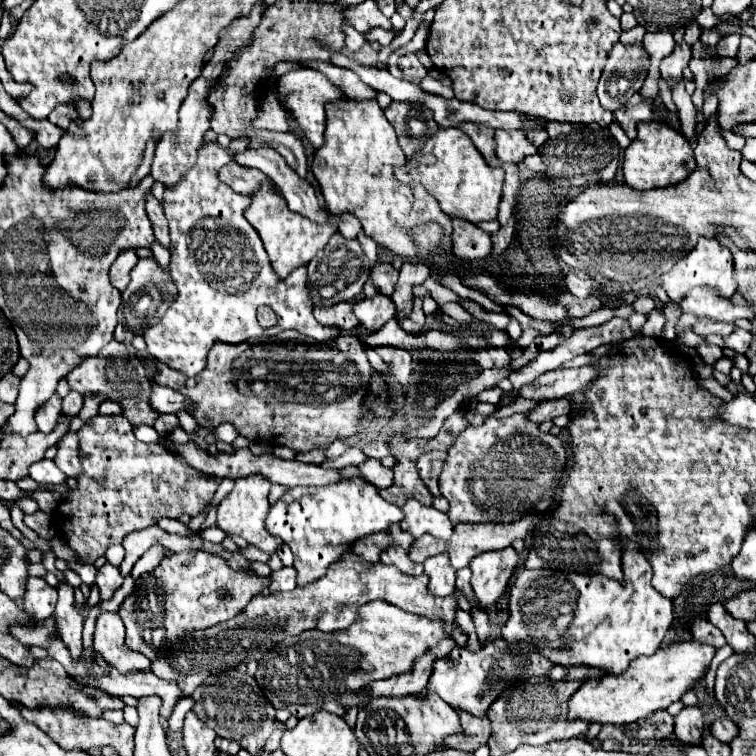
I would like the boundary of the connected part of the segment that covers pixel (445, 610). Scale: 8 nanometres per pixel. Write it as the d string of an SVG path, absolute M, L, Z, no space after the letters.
M350 552L350 554L344 554L344 560L332 564L326 576L322 576L314 584L308 584L302 588L298 586L292 592L280 592L280 594L270 594L270 596L257 594L236 618L222 624L222 628L236 628L244 622L258 622L258 624L268 622L268 624L286 628L288 634L300 634L304 630L316 628L322 618L322 624L326 620L326 628L332 626L332 630L342 630L358 620L358 610L364 604L378 600L378 598L406 612L426 616L430 620L444 620L448 626L452 626L456 600L452 596L436 598L428 594L426 584L428 584L426 576L408 576L408 574L402 574L394 566L386 566L382 562L372 564L372 562L362 560L354 552Z

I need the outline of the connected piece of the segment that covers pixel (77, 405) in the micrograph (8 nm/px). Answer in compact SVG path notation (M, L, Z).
M70 392L70 394L64 398L62 410L64 410L64 414L68 414L68 416L78 416L78 412L82 410L82 396L80 396L78 392Z

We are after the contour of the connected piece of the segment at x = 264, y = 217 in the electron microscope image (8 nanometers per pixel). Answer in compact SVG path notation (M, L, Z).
M262 188L260 192L256 192L244 216L260 234L264 248L268 252L270 264L280 278L286 278L292 270L306 266L312 260L312 256L316 256L318 248L324 248L330 236L336 232L336 228L332 226L320 226L296 212L290 212L286 208L286 200L278 192L272 192L272 188Z

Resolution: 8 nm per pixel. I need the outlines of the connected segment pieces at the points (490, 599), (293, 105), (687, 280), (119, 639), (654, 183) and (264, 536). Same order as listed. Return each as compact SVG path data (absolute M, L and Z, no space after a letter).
M504 548L500 552L484 552L476 556L476 560L472 560L472 590L482 606L490 608L504 596L516 564L518 554L514 548Z
M300 68L296 72L288 72L278 78L278 90L284 94L284 106L290 110L290 114L300 122L306 138L314 148L320 148L324 144L324 130L326 130L326 110L324 106L328 102L344 98L344 92L334 86L324 74L312 68Z
M702 236L692 252L680 258L666 274L662 274L662 286L670 296L670 300L676 304L686 296L690 288L696 288L696 286L716 288L724 298L730 298L736 292L736 282L732 278L732 254L718 240Z
M100 612L96 616L94 652L122 672L150 668L150 660L124 646L124 624L118 612Z
M652 120L652 122L640 122L638 124L638 136L632 140L632 144L624 150L624 182L632 190L650 190L650 188L666 188L680 184L696 170L696 160L692 154L690 142L676 132L672 126Z
M250 474L246 478L238 478L234 482L234 490L220 502L218 506L218 520L216 526L220 530L224 530L228 536L240 536L246 538L248 544L264 550L266 554L276 554L276 550L280 548L282 540L274 538L268 530L266 530L266 518L268 518L268 492L270 492L272 482L268 482L264 476L260 474Z

